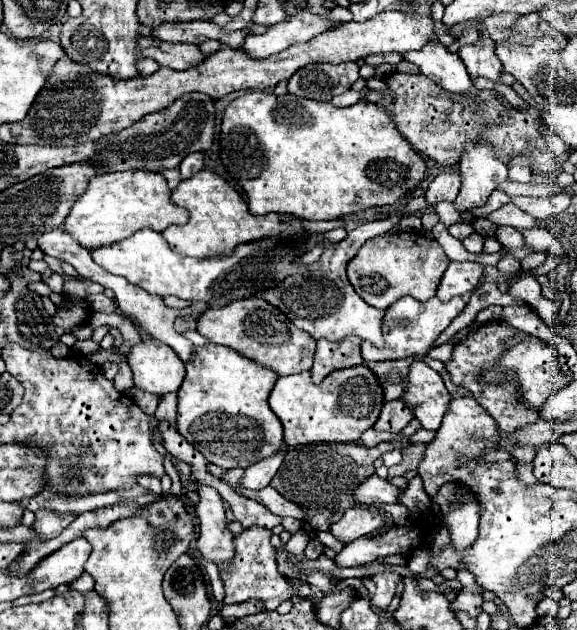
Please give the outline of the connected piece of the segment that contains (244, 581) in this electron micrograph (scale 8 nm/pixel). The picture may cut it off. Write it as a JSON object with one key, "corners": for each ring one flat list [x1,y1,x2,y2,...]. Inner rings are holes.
{"corners":[[250,526,242,534,234,536,234,558,220,564,220,578,226,588,224,604,242,604,248,600,260,600,266,610,276,610,284,600,290,600,294,590,290,582,276,568,276,552,270,544,272,530]]}

